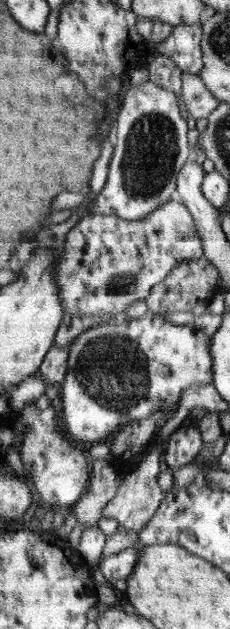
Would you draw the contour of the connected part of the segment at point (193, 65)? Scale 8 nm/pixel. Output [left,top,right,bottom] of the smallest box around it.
[157,23,203,76]

